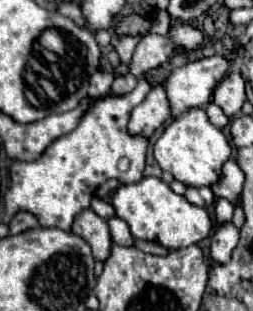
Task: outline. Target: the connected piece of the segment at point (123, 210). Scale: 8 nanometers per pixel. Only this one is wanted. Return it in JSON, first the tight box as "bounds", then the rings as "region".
{"bounds":[111,178,211,250],"region":[[[143,178],[135,184],[121,184],[115,190],[111,204],[117,216],[129,224],[135,238],[161,244],[169,250],[181,250],[197,244],[211,232],[211,218],[207,210],[189,204],[185,196],[175,194],[161,178]]]}

